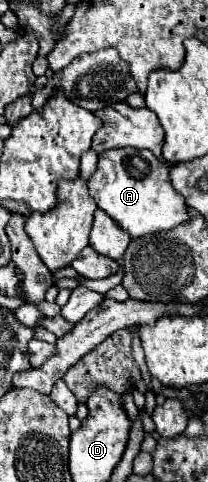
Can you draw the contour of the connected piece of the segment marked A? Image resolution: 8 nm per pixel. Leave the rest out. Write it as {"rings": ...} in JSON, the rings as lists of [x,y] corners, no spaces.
{"rings":[[[120,147],[104,151],[98,159],[96,171],[88,179],[88,187],[98,207],[128,231],[132,239],[154,235],[188,221],[186,203],[170,183],[168,165],[158,161],[148,149]]]}

